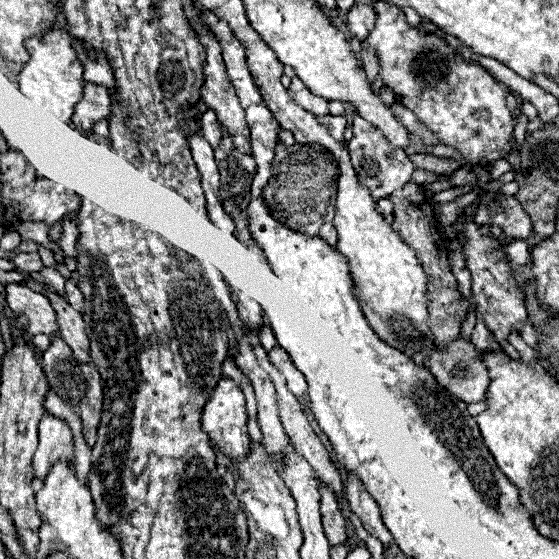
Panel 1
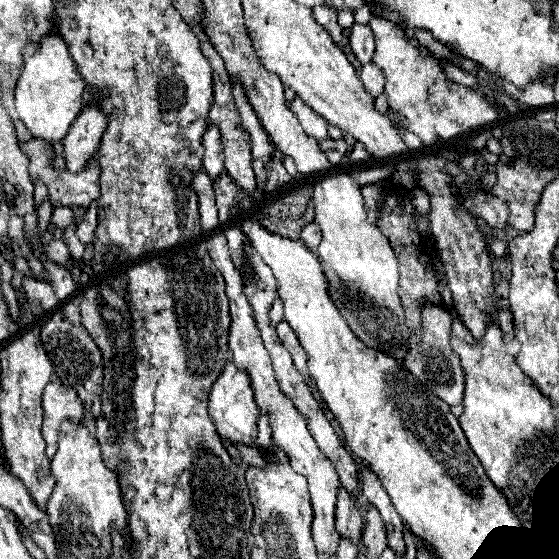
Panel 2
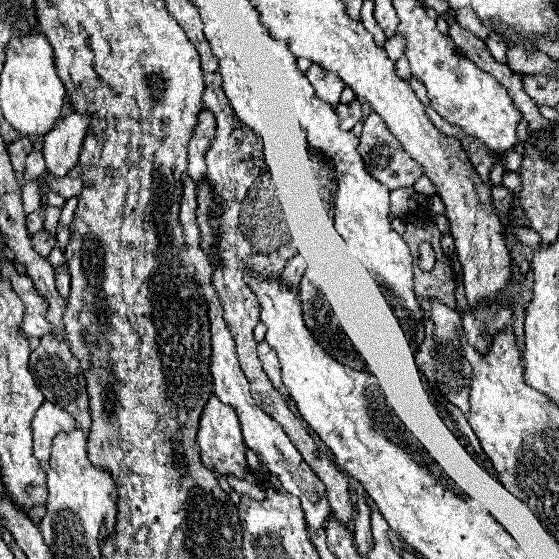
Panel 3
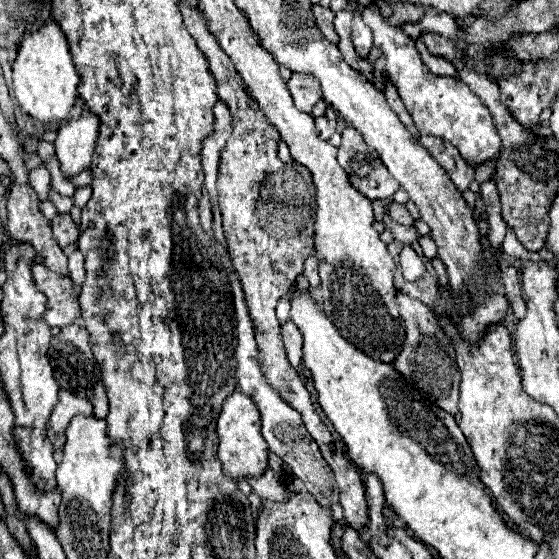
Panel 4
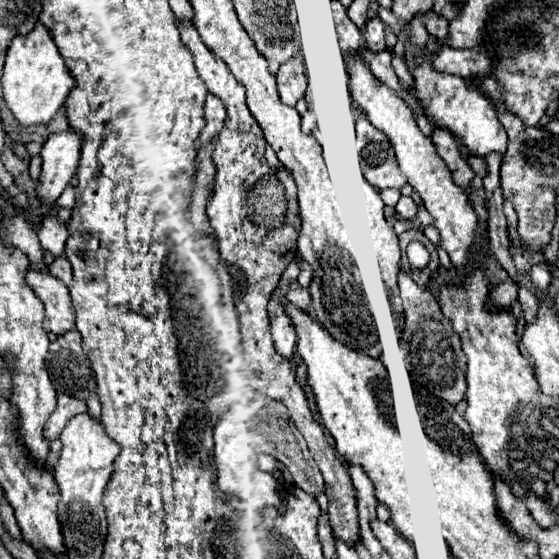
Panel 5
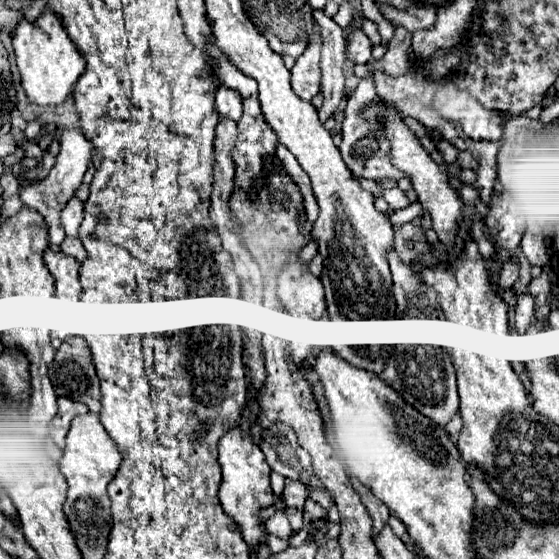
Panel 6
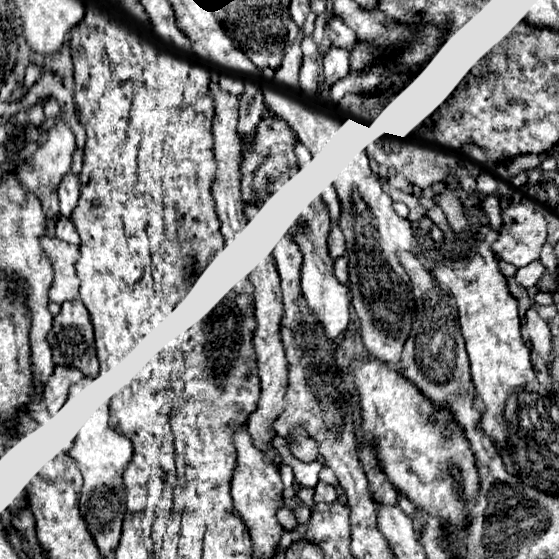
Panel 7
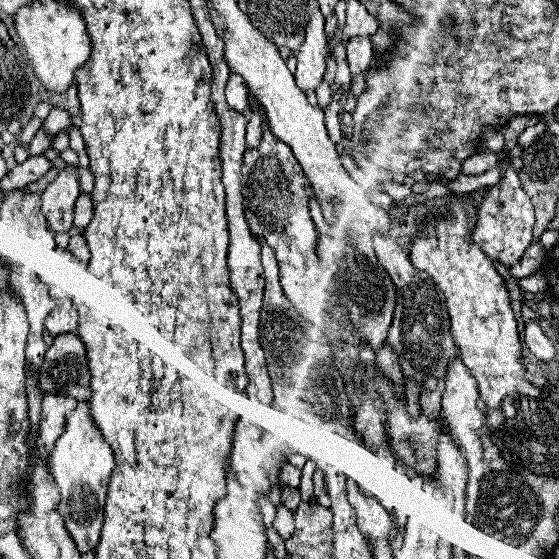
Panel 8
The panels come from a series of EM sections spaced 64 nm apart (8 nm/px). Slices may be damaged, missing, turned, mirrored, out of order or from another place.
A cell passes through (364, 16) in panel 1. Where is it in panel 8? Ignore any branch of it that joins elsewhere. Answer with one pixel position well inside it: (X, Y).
(359, 51)

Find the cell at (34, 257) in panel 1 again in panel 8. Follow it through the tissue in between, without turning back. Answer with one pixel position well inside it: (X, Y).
(83, 214)

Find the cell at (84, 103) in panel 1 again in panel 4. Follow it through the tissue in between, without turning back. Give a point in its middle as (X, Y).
(76, 141)

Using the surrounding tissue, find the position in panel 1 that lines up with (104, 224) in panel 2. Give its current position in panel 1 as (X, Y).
(79, 231)

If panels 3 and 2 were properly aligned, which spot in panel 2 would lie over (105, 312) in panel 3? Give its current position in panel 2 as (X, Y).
(119, 285)

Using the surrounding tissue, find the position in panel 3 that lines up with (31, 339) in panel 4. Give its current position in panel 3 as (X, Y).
(13, 350)

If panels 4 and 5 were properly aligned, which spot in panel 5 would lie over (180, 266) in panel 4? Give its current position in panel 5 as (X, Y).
(171, 273)

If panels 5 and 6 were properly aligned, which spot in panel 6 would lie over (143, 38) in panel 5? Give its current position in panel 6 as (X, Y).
(155, 34)

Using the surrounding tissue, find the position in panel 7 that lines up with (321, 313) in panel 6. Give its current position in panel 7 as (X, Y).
(347, 324)

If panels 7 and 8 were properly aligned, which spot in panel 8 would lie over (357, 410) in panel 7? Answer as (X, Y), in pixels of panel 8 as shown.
(345, 392)

